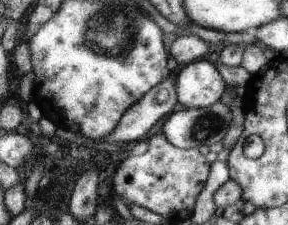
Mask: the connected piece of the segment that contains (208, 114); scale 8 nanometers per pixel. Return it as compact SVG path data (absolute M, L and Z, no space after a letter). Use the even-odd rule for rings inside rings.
M223 102L205 108L174 112L163 124L165 138L181 149L198 149L223 140L232 121L232 110Z

